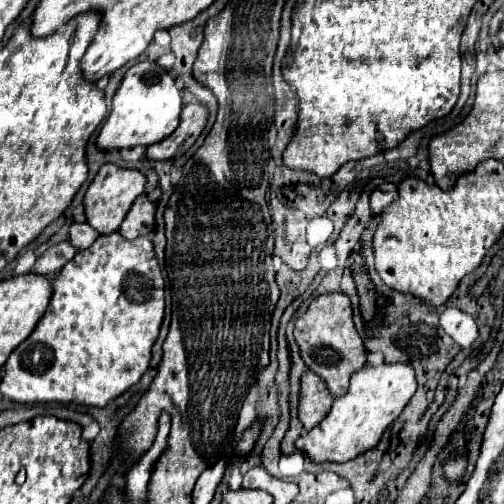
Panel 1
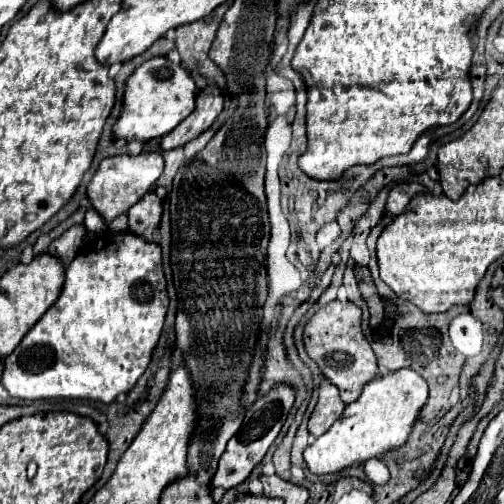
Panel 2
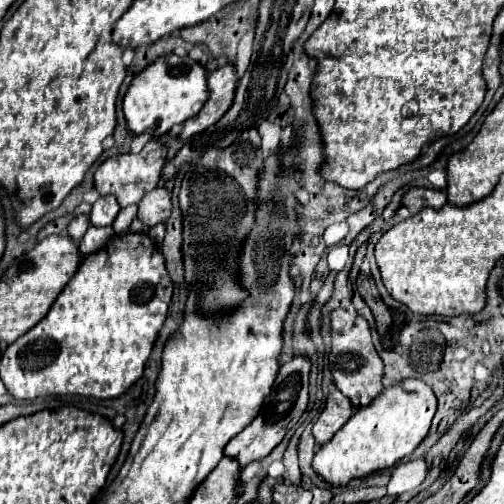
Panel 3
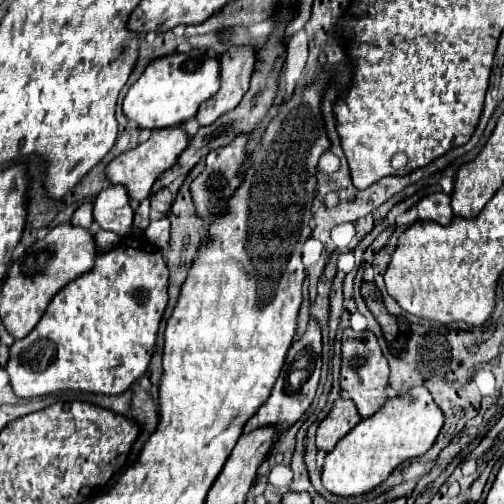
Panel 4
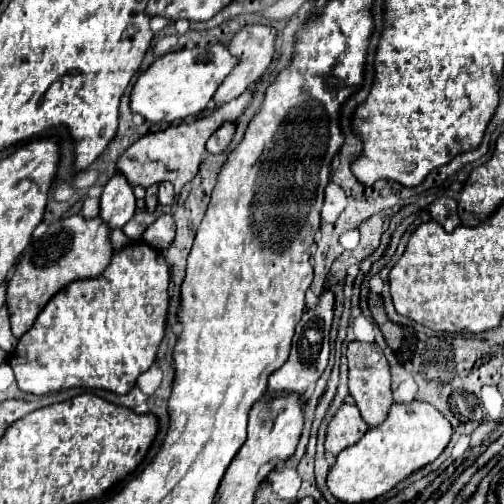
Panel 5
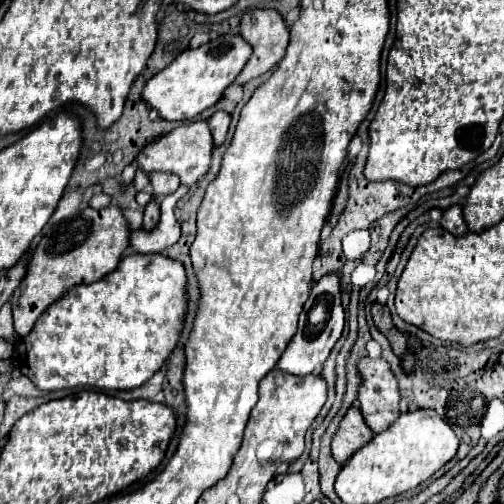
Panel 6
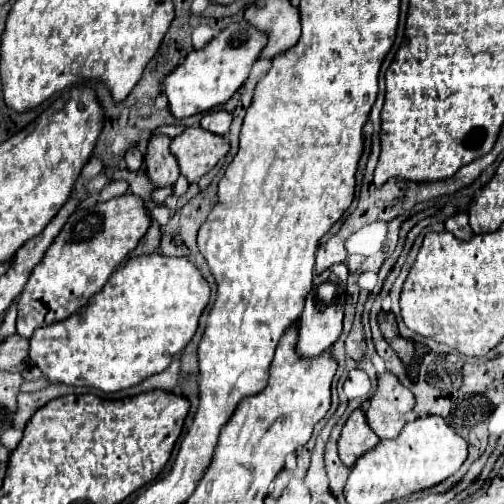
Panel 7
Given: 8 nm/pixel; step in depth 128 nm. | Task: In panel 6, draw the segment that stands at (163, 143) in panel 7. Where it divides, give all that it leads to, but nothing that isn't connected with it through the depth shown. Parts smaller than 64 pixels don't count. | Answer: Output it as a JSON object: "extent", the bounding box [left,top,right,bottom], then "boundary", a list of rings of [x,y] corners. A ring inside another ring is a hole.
{"extent":[148,172,180,198],"boundary":[[[152,172],[148,176],[150,176],[152,192],[156,198],[164,198],[166,194],[174,192],[180,186],[178,176],[172,176],[172,172]]]}

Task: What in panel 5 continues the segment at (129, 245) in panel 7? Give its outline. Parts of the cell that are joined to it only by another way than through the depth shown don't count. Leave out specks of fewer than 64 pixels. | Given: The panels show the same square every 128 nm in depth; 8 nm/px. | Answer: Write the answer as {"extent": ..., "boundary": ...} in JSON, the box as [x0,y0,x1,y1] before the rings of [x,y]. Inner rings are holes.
{"extent":[6,216,114,338],"boundary":[[[68,216],[60,220],[60,224],[42,238],[34,240],[22,254],[22,260],[14,272],[14,276],[8,282],[8,296],[6,306],[10,312],[10,324],[16,338],[20,338],[36,320],[36,316],[42,312],[46,302],[60,292],[66,284],[86,278],[96,278],[104,268],[112,262],[114,248],[108,240],[110,226],[100,218],[84,220],[84,216]]]}

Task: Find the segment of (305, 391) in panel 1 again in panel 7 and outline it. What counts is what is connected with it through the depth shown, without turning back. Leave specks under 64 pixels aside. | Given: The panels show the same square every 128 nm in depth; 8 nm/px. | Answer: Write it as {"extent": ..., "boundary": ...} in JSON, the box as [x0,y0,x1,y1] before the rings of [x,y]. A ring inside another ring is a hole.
{"extent":[338,410,380,468],"boundary":[[[354,410],[350,414],[350,418],[346,420],[346,424],[342,428],[342,434],[340,434],[340,440],[338,440],[340,460],[350,468],[352,464],[356,464],[356,460],[364,452],[374,448],[378,442],[380,442],[380,438],[368,426],[364,412]]]}

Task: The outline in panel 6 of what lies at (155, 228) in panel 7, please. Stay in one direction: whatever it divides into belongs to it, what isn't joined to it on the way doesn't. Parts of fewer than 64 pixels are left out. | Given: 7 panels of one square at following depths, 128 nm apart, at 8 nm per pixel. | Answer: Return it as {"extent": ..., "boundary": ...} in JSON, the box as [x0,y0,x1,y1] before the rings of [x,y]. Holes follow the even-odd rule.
{"extent":[142,200,160,232],"boundary":[[[152,200],[152,202],[146,206],[146,210],[144,210],[144,224],[142,224],[142,230],[150,232],[152,228],[156,228],[158,218],[160,218],[160,206],[158,206],[156,200]]]}

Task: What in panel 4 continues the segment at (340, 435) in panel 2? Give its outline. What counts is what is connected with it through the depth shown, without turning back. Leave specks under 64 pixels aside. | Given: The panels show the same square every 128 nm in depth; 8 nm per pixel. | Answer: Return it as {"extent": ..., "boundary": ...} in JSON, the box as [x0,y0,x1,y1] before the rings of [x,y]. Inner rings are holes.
{"extent":[322,388,444,496],"boundary":[[[412,388],[402,396],[388,398],[370,418],[362,420],[336,448],[326,456],[322,484],[336,496],[360,496],[378,488],[406,460],[424,456],[438,440],[444,426],[444,414],[426,388]]]}

